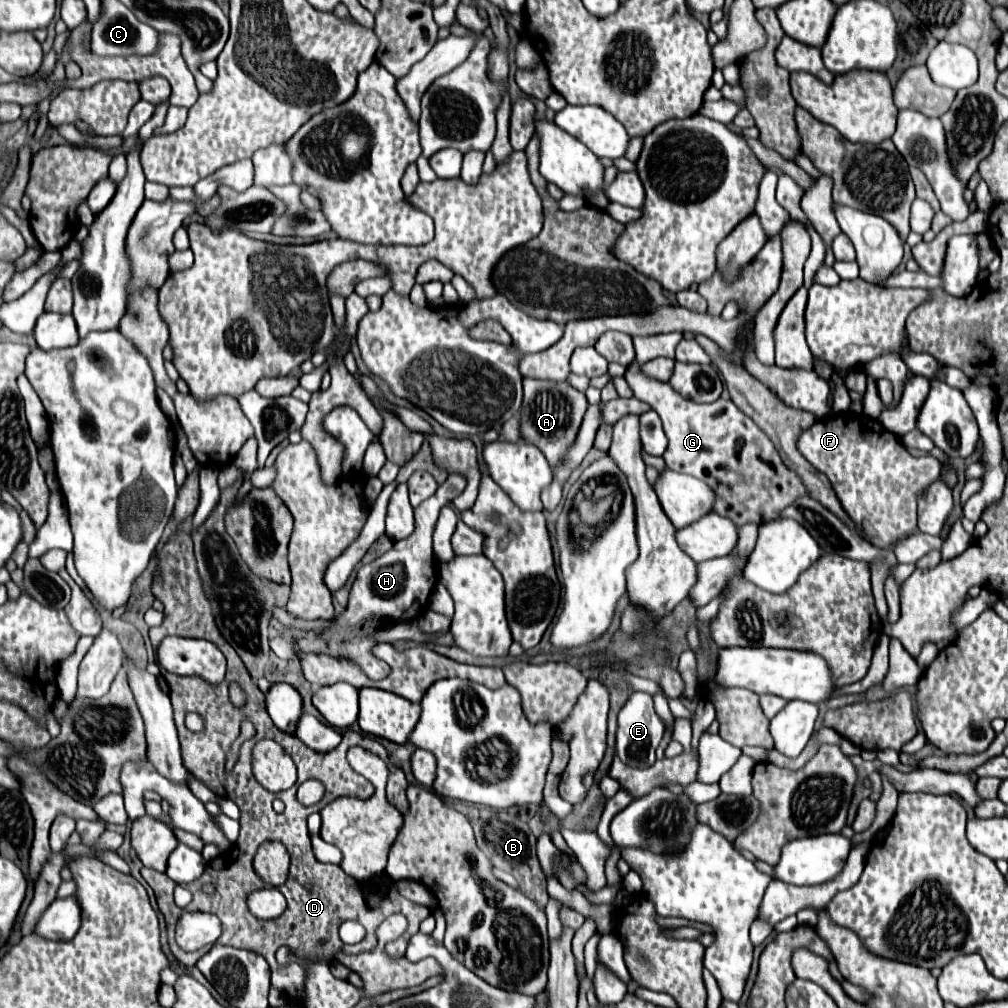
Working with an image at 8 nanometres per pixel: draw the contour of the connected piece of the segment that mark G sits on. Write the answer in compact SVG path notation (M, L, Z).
M636 359L626 367L624 377L634 397L648 403L662 419L668 437L668 449L662 457L668 469L702 479L716 493L714 511L718 515L732 519L736 525L766 523L774 521L796 497L808 495L800 477L782 463L766 433L730 399L720 397L710 405L692 403L692 399L684 399L672 391L670 383L660 383L644 375L642 363Z

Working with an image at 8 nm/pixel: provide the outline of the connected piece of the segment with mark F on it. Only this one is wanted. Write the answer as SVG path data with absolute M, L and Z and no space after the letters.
M846 411L844 415L832 415L826 419L818 419L810 429L806 429L798 439L800 453L818 469L824 471L824 475L830 479L844 511L864 529L866 539L876 547L892 547L900 539L906 539L912 535L916 527L918 517L918 497L920 493L932 485L932 481L940 479L942 463L932 455L914 457L910 455L900 439L888 431L880 421L866 417L864 413L852 415Z

